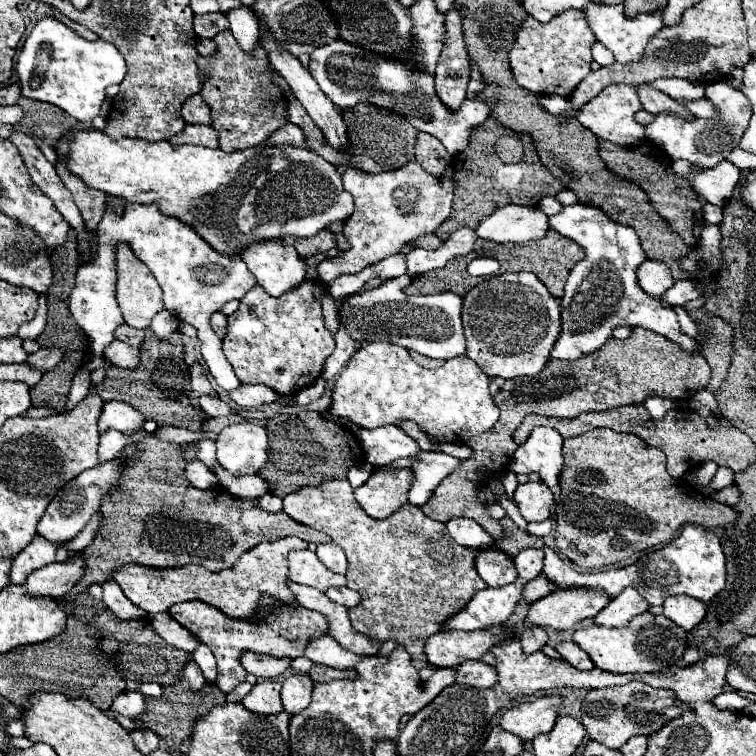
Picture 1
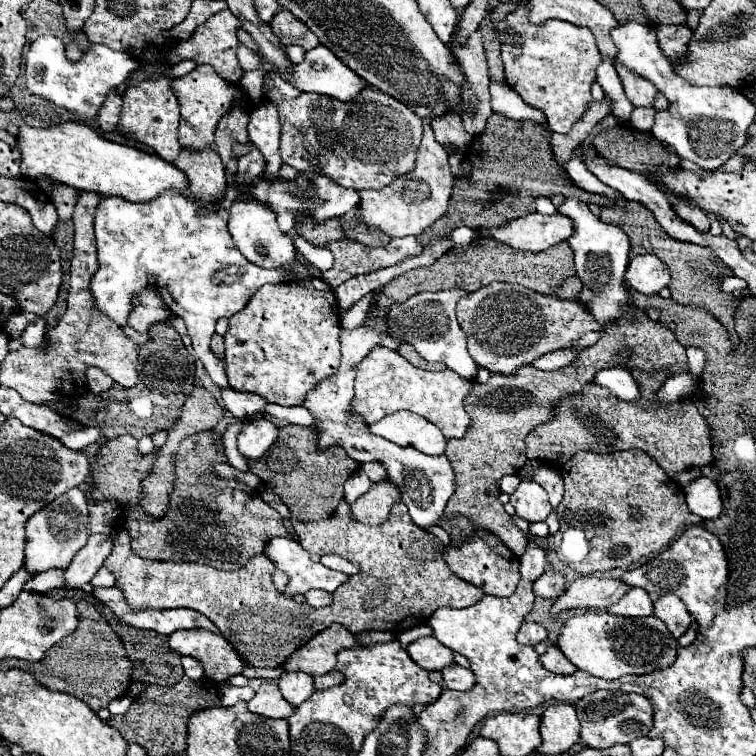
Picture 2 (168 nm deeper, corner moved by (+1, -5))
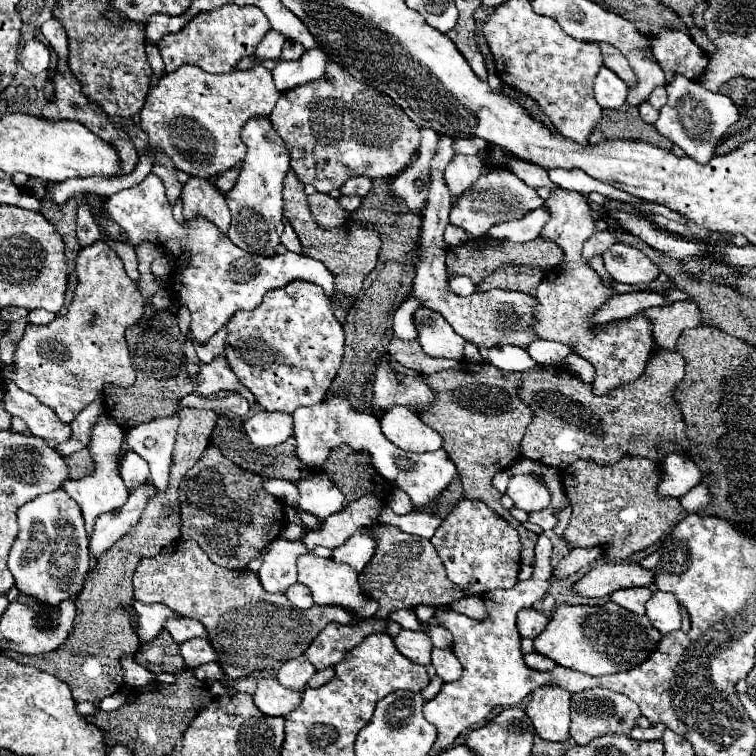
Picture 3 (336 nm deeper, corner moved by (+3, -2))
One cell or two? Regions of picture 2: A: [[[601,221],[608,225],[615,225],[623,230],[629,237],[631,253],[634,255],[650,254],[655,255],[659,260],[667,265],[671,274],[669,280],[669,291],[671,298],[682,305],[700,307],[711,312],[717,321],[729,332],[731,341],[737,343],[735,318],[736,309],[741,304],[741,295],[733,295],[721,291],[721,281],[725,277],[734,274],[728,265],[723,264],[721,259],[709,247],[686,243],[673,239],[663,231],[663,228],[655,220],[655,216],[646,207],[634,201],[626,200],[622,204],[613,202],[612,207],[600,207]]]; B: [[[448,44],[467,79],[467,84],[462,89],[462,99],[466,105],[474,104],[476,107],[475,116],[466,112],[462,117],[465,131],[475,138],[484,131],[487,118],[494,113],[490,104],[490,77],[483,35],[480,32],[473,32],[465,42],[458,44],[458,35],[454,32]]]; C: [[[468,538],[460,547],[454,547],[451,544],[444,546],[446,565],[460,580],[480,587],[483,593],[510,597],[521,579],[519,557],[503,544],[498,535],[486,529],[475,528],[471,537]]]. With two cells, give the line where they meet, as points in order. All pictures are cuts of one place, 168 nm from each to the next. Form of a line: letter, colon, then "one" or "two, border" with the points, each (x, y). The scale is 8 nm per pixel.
A: one
B: one
C: one

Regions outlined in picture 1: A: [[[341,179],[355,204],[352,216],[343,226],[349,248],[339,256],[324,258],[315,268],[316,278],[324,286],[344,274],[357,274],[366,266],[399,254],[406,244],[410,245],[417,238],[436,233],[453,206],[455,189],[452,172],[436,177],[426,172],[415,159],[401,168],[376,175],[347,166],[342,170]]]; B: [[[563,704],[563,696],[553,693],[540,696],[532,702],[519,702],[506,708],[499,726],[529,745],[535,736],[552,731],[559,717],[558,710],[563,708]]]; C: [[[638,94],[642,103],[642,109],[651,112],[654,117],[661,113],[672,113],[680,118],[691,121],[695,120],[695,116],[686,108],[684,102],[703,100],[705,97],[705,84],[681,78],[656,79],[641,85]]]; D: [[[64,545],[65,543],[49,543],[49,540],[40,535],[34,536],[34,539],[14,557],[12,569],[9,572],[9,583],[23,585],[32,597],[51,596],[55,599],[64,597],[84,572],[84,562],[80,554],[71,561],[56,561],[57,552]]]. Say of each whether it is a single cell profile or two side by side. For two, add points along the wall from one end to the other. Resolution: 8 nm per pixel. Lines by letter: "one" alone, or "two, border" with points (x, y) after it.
A: one
B: one
C: two, border (646, 85), (654, 87), (664, 94), (683, 102)
D: two, border (57, 561), (35, 569), (23, 581), (23, 584)

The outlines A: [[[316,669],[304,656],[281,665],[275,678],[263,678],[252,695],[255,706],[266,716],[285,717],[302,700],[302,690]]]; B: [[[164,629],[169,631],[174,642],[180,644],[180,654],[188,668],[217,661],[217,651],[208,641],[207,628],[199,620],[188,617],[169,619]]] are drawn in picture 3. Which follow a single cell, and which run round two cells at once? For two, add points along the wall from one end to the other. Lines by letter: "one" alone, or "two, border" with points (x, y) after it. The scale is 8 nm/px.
A: two, border (276, 678), (286, 688), (301, 692)
B: two, border (207, 639), (192, 638), (180, 644)

